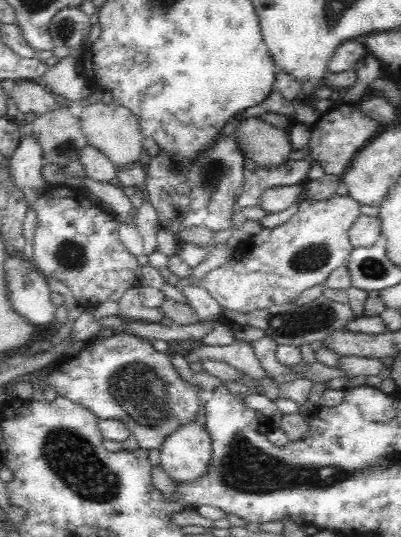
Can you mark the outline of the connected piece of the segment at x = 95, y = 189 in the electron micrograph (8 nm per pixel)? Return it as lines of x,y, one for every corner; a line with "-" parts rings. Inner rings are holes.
88,177
84,183
96,199
109,208
117,221
129,222
128,213
134,208
130,198
124,194
121,187
109,183
98,183

